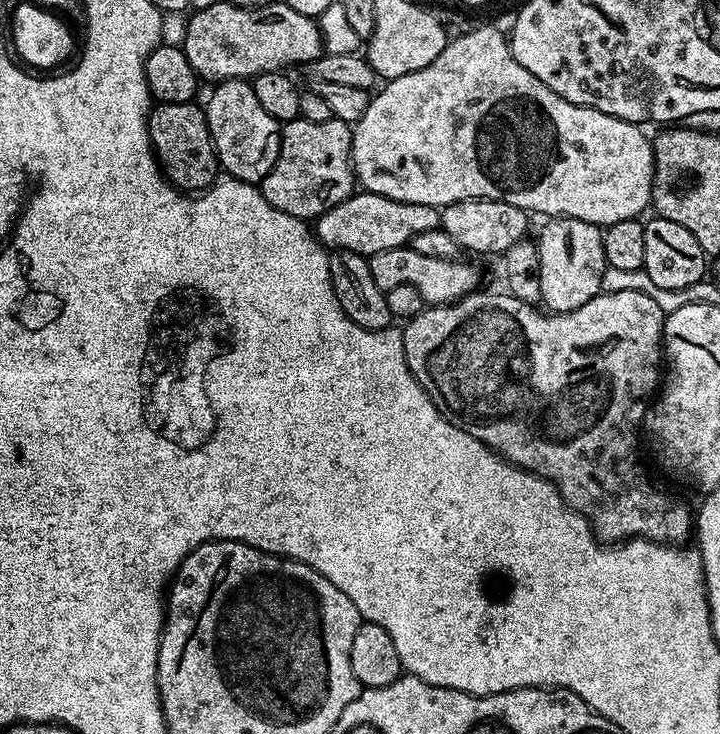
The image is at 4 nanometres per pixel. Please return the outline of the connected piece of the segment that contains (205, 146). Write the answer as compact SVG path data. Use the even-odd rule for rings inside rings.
M157 103L148 113L148 137L164 179L188 194L196 194L212 187L218 176L218 161L208 129L208 119L199 103Z

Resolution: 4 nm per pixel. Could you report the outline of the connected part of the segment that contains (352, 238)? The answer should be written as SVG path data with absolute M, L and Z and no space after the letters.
M363 190L353 191L338 206L316 217L314 235L325 249L350 250L354 254L373 256L378 250L394 250L411 245L414 234L426 234L426 230L440 227L440 209L434 206L418 206L418 202L398 202L382 194Z

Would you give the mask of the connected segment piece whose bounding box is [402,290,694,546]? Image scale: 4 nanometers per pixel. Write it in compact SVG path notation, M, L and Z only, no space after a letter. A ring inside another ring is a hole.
M477 290L471 292L469 296L464 296L460 300L455 300L452 304L437 304L435 306L425 307L423 312L419 312L414 319L407 321L403 325L402 331L404 334L404 353L406 354L406 366L410 370L410 374L422 386L422 390L426 390L426 394L434 402L434 406L438 406L438 410L444 417L454 426L458 426L462 430L466 430L466 434L470 434L474 438L478 438L478 442L482 442L491 448L492 451L504 457L510 464L517 464L518 467L524 468L527 472L532 472L536 476L541 476L543 480L550 481L559 489L566 503L573 508L578 514L582 514L588 518L589 524L592 526L592 532L596 539L603 542L605 545L611 546L617 542L625 540L652 540L656 544L666 544L669 546L680 546L685 543L684 539L691 537L694 532L694 512L693 509L688 509L682 501L676 496L671 496L668 492L663 492L660 488L655 488L652 485L650 477L644 473L644 464L640 461L640 436L642 440L642 425L645 416L648 415L650 401L657 395L658 385L662 380L662 341L664 338L664 321L666 313L658 306L658 302L654 302L654 298L650 298L650 294L642 294L638 290L618 290L617 292L601 291L600 295L596 296L590 302L586 302L586 306L578 306L578 310L570 310L569 312L554 312L549 314L547 311L541 310L539 307L522 302L518 298L509 296L507 291L499 290L500 292L484 292L485 290Z

